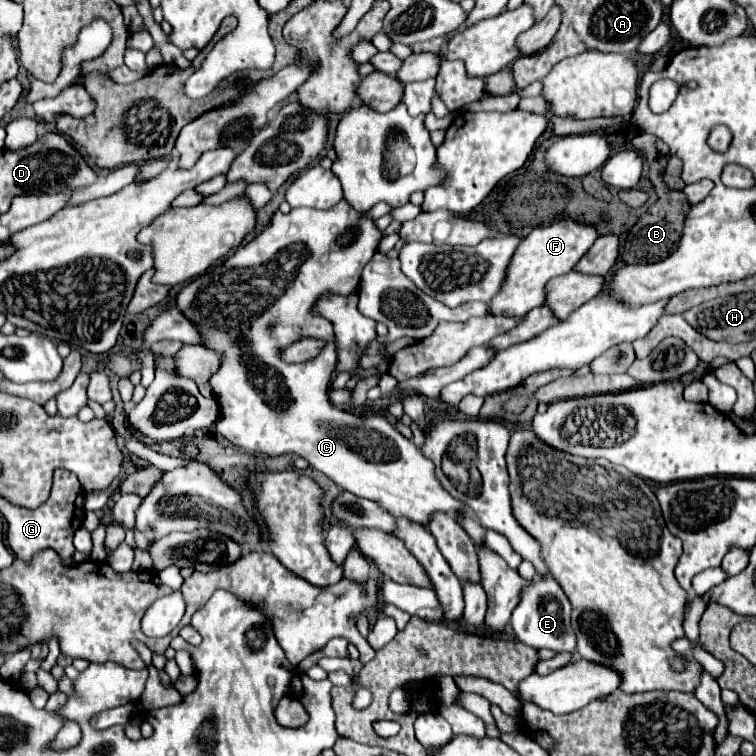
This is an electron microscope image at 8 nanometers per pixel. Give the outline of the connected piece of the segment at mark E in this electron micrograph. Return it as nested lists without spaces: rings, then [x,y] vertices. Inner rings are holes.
[[[535,577],[535,581],[523,591],[521,601],[513,611],[511,627],[515,637],[529,647],[535,649],[545,647],[555,653],[565,653],[565,651],[573,655],[577,653],[577,637],[573,635],[573,627],[571,627],[571,603],[563,595],[563,589],[553,577],[547,579]]]

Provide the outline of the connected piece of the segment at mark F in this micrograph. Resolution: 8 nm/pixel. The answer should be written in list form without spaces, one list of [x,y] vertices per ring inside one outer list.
[[[559,219],[545,227],[535,227],[517,247],[513,259],[509,261],[505,287],[489,301],[489,315],[523,317],[533,307],[539,307],[545,299],[545,285],[551,277],[569,273],[575,263],[587,253],[595,243],[597,231],[591,225],[579,225],[571,219]]]

